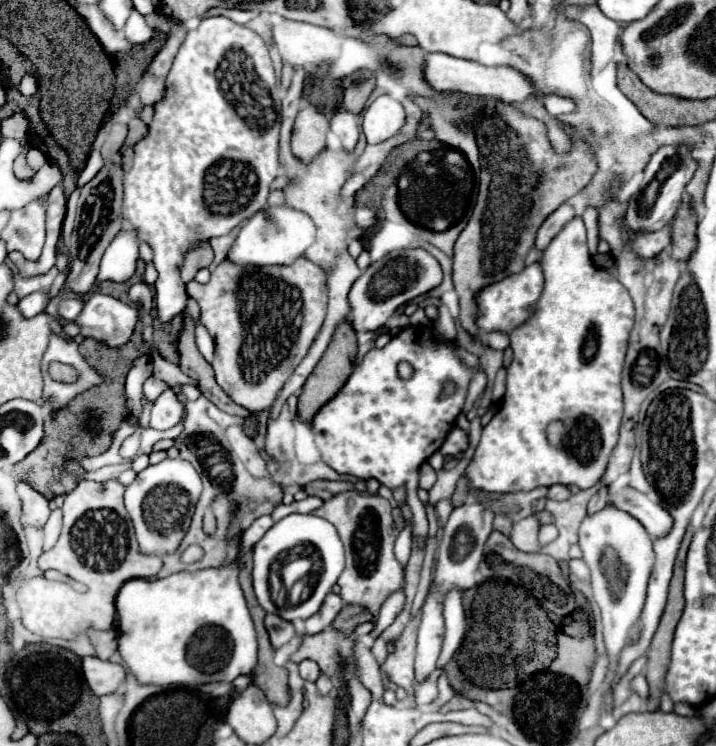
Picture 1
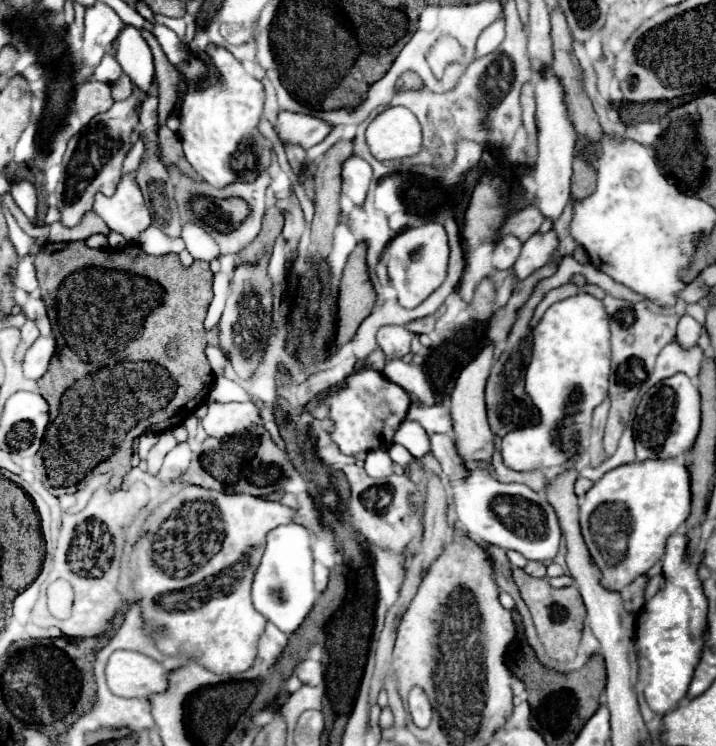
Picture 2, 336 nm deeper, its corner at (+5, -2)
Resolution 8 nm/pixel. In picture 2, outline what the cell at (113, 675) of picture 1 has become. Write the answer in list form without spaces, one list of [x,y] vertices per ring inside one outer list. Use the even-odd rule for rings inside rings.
[[[116,651],[106,665],[108,689],[118,697],[144,699],[166,689],[168,671],[136,651]]]

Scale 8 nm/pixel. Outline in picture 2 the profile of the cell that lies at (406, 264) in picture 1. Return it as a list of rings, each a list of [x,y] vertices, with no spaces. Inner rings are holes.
[[[440,221],[424,223],[422,227],[406,229],[398,233],[386,247],[384,255],[388,257],[388,279],[398,293],[398,303],[406,309],[418,307],[430,293],[434,293],[444,277],[448,265],[448,239]]]

